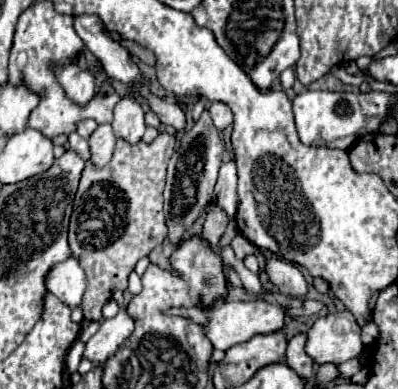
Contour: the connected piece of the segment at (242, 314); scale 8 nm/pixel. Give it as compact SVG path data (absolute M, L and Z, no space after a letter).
M239 301L239 303L221 303L221 305L213 305L207 311L199 311L199 309L169 309L169 313L173 315L185 315L191 321L199 323L205 327L207 337L211 339L215 349L223 349L227 351L233 345L245 343L255 335L267 335L267 333L275 333L281 331L285 325L285 313L287 307L283 305L271 305L267 301Z

